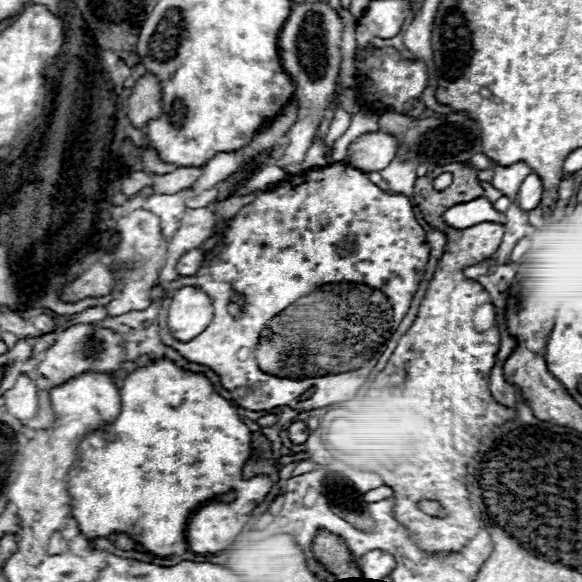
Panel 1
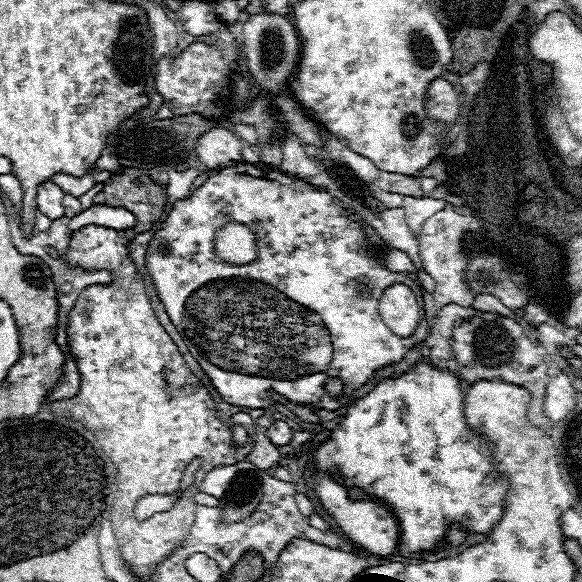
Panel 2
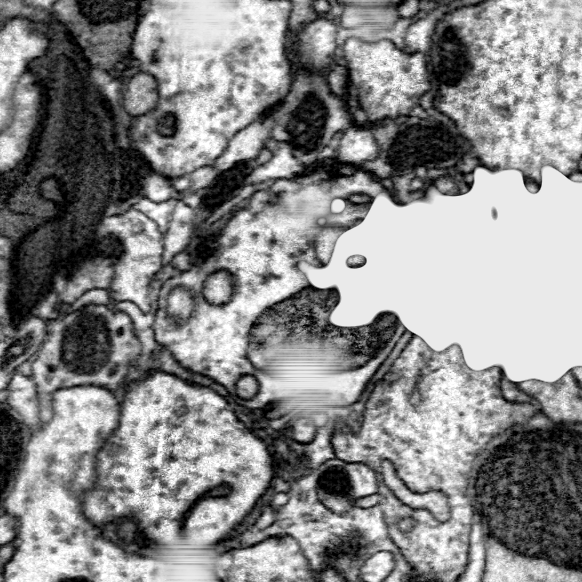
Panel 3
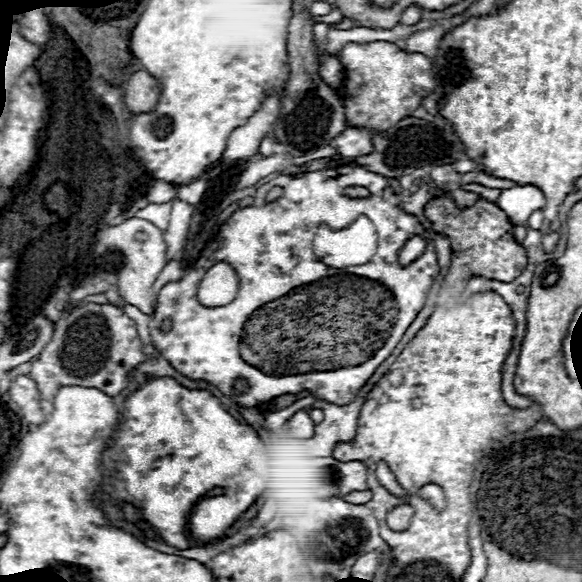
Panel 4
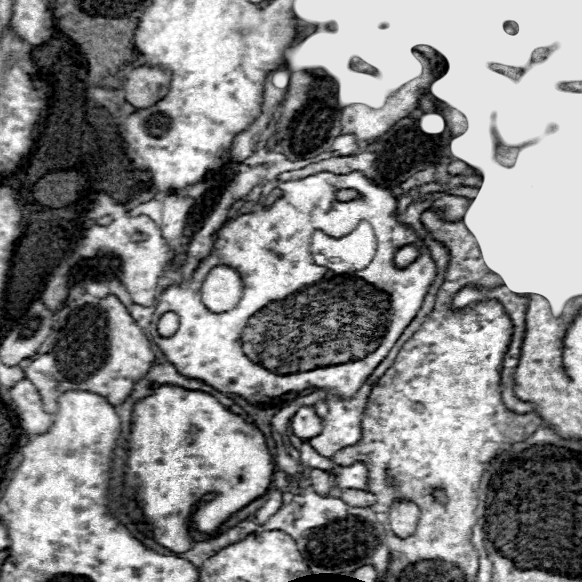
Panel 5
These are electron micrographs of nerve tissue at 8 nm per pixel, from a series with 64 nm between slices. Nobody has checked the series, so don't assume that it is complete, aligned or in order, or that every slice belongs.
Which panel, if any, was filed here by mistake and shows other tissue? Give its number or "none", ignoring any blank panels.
none

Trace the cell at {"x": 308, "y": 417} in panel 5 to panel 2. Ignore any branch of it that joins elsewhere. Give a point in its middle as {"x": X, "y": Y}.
{"x": 279, "y": 434}

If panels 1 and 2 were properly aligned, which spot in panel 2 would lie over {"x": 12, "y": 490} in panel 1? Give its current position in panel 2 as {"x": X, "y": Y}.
{"x": 565, "y": 490}

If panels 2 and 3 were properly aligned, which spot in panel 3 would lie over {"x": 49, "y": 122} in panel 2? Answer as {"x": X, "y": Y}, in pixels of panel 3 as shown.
{"x": 532, "y": 122}

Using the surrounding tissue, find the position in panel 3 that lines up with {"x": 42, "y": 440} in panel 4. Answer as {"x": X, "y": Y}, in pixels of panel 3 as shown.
{"x": 44, "y": 447}

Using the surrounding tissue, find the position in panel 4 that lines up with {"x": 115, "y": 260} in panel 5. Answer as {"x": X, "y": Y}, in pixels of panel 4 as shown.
{"x": 118, "y": 264}

